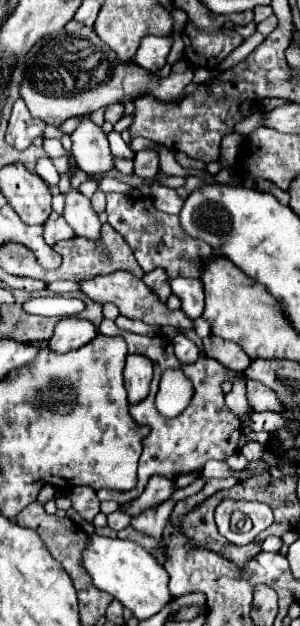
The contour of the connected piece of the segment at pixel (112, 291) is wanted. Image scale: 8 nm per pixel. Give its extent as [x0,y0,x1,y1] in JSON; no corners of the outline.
[75,271,193,329]

